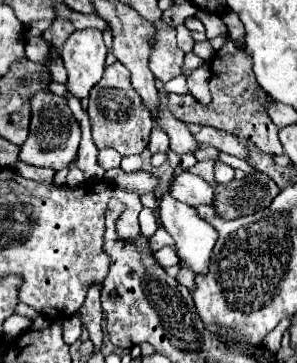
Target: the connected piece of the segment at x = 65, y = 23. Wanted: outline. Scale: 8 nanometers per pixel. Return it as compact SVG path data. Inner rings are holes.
M56 18L54 22L52 22L52 26L42 34L44 36L44 40L48 42L48 44L52 44L52 46L56 46L56 48L62 48L62 44L66 42L66 38L74 32L76 28L74 28L74 24L70 22L70 20L66 20L66 18Z

